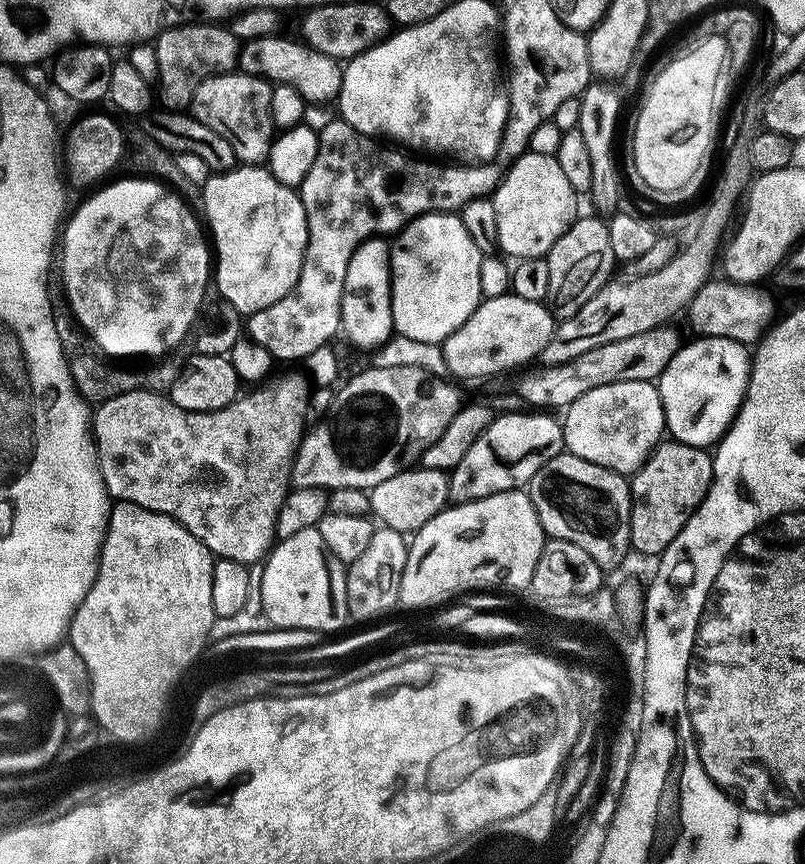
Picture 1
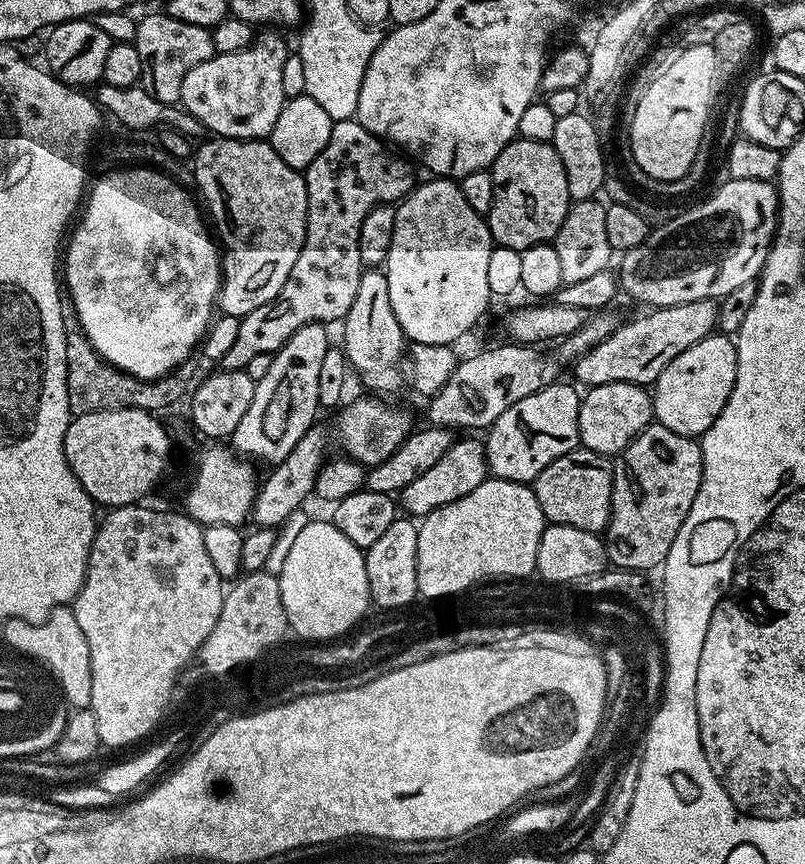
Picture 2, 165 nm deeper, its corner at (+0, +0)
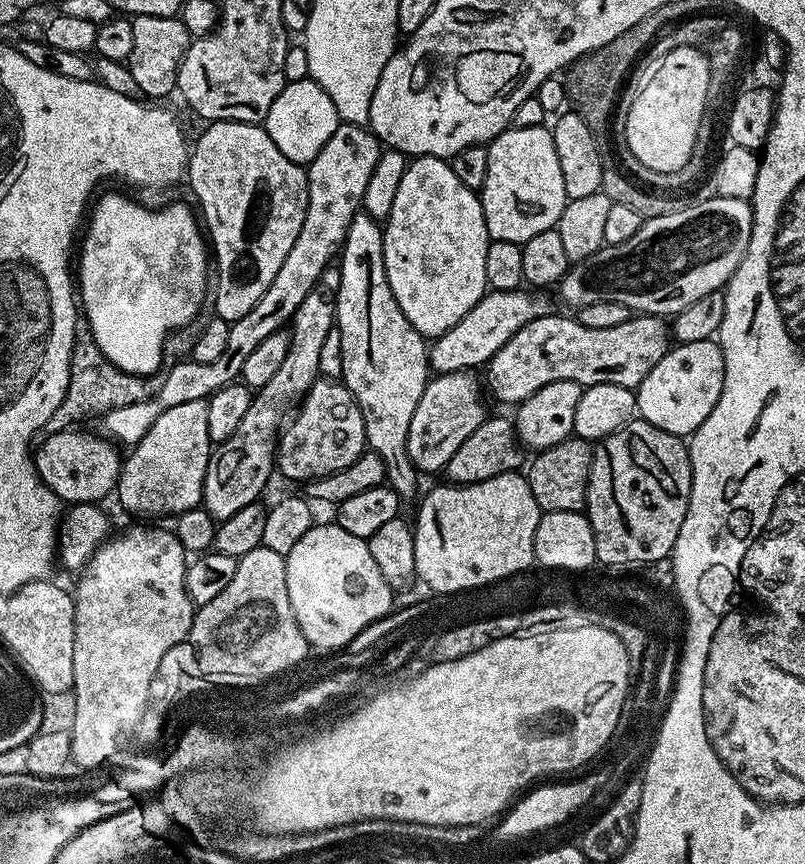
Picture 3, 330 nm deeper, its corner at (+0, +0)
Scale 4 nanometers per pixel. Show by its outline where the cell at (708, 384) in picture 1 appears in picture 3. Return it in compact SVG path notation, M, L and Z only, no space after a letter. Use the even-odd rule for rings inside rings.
M715 339L676 344L669 347L662 362L658 362L635 389L636 412L639 419L658 426L658 430L666 430L681 438L691 437L698 426L706 422L710 410L714 410L720 396L721 380L722 357Z

